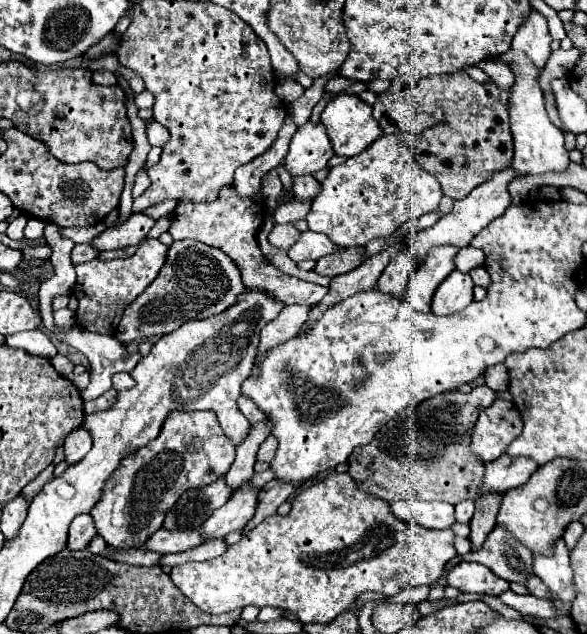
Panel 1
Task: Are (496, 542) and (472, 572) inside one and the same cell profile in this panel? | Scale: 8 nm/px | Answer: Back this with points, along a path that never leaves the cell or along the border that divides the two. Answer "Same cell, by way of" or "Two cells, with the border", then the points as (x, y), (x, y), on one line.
Two cells, with the border (461, 562), (481, 563), (481, 565), (489, 568), (490, 572), (495, 573), (497, 577), (501, 577), (502, 580), (508, 581), (510, 584)

